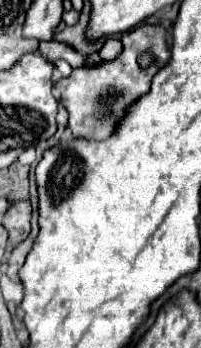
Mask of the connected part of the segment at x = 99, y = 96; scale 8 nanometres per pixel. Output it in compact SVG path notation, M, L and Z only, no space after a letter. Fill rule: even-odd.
M138 26L132 32L122 36L122 54L112 62L102 62L100 66L88 68L74 68L68 78L62 78L56 82L56 90L60 94L60 102L66 106L70 120L68 126L72 130L74 138L90 138L90 140L104 140L108 138L116 122L122 118L126 106L130 106L136 98L146 94L150 90L152 76L166 64L170 52L166 44L166 30L162 26ZM140 54L152 54L154 64L150 64L146 70L138 66Z

